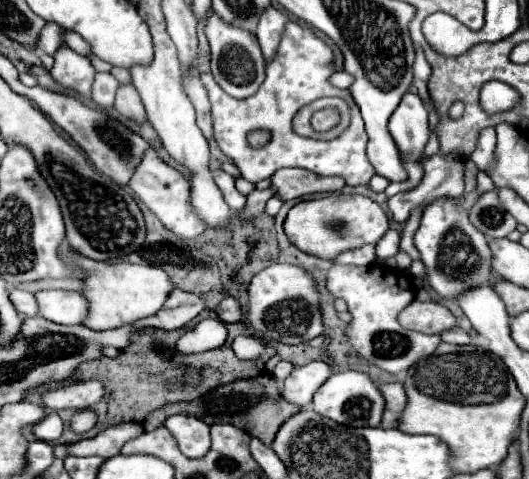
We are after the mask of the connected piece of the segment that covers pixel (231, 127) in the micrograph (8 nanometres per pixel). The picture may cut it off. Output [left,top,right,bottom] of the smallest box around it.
[202,22,376,186]

